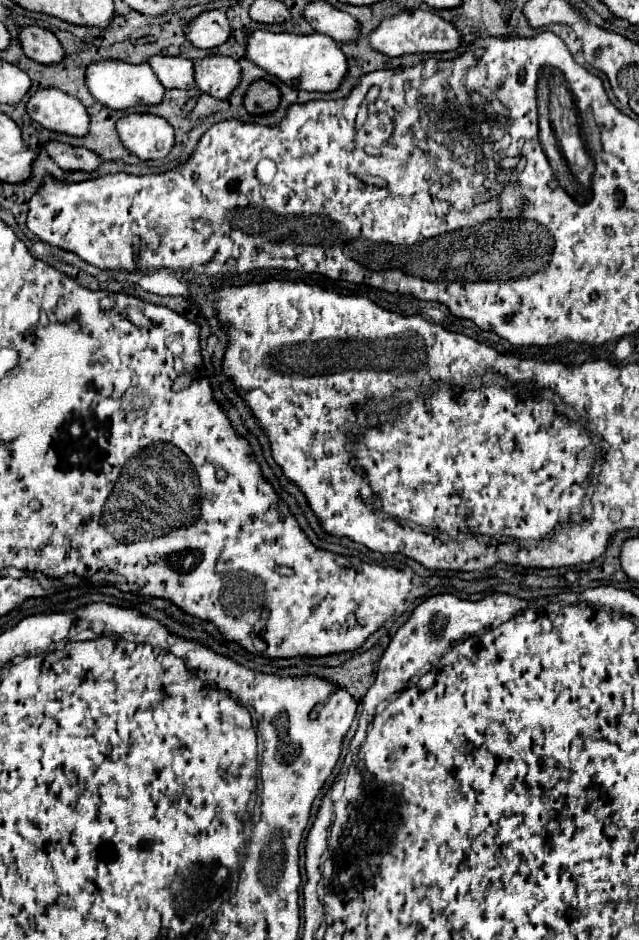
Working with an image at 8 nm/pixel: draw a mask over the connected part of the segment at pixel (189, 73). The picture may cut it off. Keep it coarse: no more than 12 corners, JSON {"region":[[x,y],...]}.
{"region":[[153,56],[147,64],[165,88],[195,88],[191,60]]}

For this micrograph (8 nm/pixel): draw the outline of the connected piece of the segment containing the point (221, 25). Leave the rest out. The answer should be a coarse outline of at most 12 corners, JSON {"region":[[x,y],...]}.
{"region":[[221,10],[185,22],[197,48],[223,44],[231,26]]}

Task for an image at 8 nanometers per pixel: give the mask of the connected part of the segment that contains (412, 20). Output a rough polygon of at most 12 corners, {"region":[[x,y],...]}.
{"region":[[419,8],[385,18],[367,36],[387,56],[447,52],[459,32]]}

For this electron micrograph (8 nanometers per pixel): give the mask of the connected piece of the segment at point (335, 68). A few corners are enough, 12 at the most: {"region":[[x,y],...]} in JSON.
{"region":[[255,30],[245,56],[297,90],[337,90],[347,60],[325,34]]}

